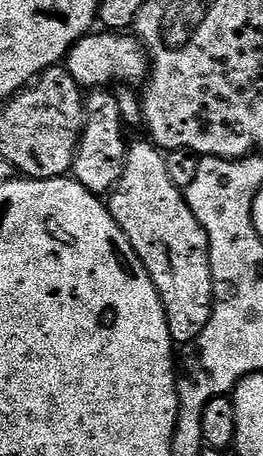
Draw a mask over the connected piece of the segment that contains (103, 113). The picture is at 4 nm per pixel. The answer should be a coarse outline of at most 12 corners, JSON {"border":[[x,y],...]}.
{"border":[[108,89],[84,100],[71,178],[107,196],[128,156],[126,126]]}

